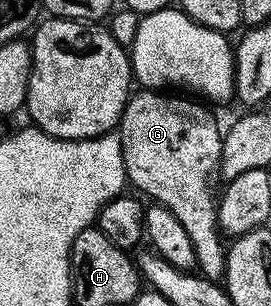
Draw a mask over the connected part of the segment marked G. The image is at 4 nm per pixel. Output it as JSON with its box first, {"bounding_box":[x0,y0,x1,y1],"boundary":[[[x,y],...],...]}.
{"bounding_box":[118,88,226,281],"boundary":[[[142,88],[135,91],[118,125],[118,145],[125,179],[160,202],[179,220],[197,248],[204,278],[219,281],[226,266],[226,247],[217,228],[215,177],[220,160],[222,126],[202,105],[178,94]]]}

